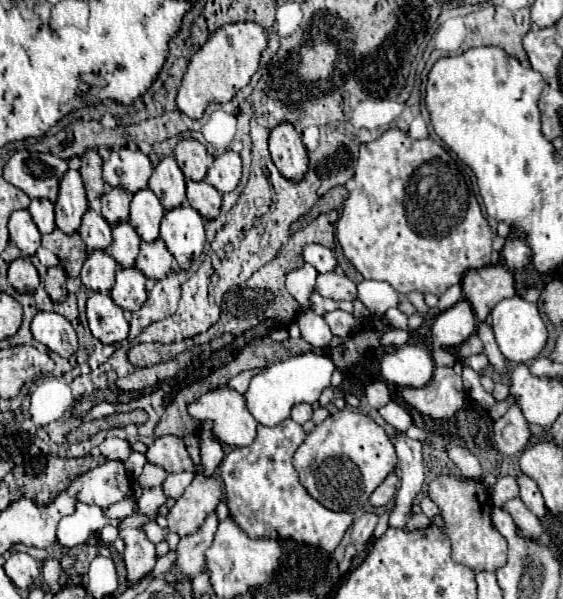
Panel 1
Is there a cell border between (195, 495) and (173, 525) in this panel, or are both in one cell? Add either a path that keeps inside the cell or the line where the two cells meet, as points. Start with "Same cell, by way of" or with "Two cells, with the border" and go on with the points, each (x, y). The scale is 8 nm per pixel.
Same cell, by way of (189, 516)

